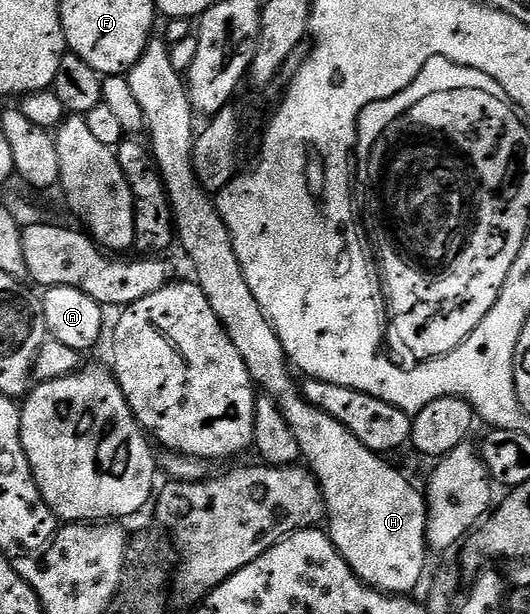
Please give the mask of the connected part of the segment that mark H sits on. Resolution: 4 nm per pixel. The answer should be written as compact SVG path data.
M151 39L138 62L128 70L128 80L136 103L140 103L145 132L150 132L150 152L158 167L158 173L162 176L170 200L170 210L174 212L177 244L182 244L182 249L194 268L192 277L200 291L204 291L204 299L208 299L212 311L216 311L216 319L220 319L236 351L240 351L240 359L244 359L251 381L265 396L278 404L288 427L292 427L292 435L296 435L301 460L308 466L322 489L322 497L326 501L325 516L328 521L330 517L330 540L334 542L339 555L348 563L348 567L352 567L354 574L362 580L363 585L391 595L413 594L413 589L422 581L422 572L426 569L426 553L428 554L425 496L420 492L419 486L417 489L400 470L393 469L386 462L389 460L385 456L364 447L364 443L360 443L360 439L356 439L356 435L352 435L348 427L336 423L332 415L312 407L312 403L308 403L303 397L299 382L294 382L295 374L284 347L272 323L264 315L260 303L256 303L256 295L252 295L248 279L244 279L244 271L240 267L240 259L236 259L236 247L232 243L228 227L223 223L211 194L198 180L194 167L196 110L190 104L190 94L186 91L183 74L178 73L176 67L172 67L167 42Z

